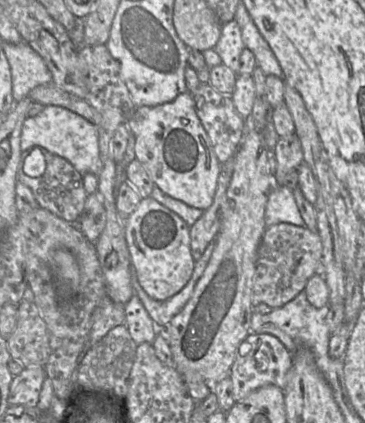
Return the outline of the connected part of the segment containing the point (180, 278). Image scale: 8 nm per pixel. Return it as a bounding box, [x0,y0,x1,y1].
[124,197,195,301]

